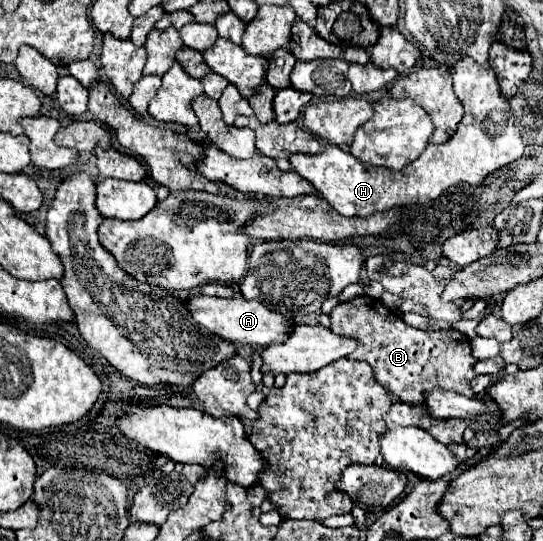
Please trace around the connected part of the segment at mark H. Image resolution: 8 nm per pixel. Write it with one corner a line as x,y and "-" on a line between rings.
471,59
459,61
451,69
453,89
465,107
465,115
457,125
453,137
439,145
429,145
421,159
407,165
403,171
367,167
355,161
351,153
337,145
327,145
321,155
295,155
291,157
293,169
305,177
317,193
329,201
333,209
341,215
365,217
377,211
387,211
393,207
407,207
415,203
429,203
437,199
445,189
459,183
479,185
495,169
517,161
517,135
515,119
511,117
509,103
499,93
495,73
491,69
479,67

